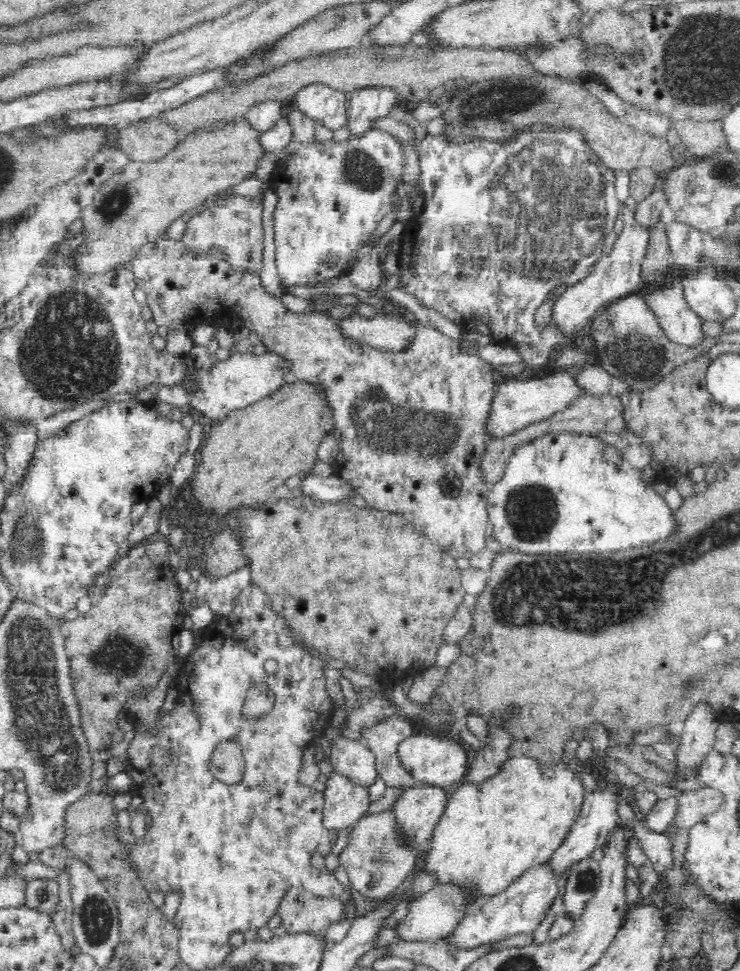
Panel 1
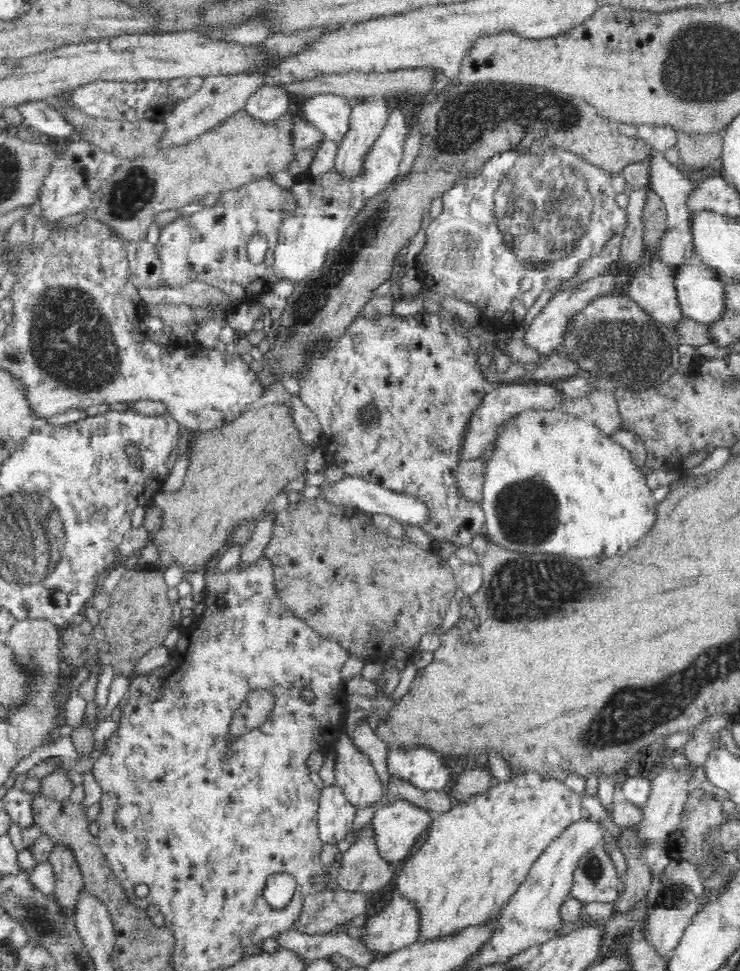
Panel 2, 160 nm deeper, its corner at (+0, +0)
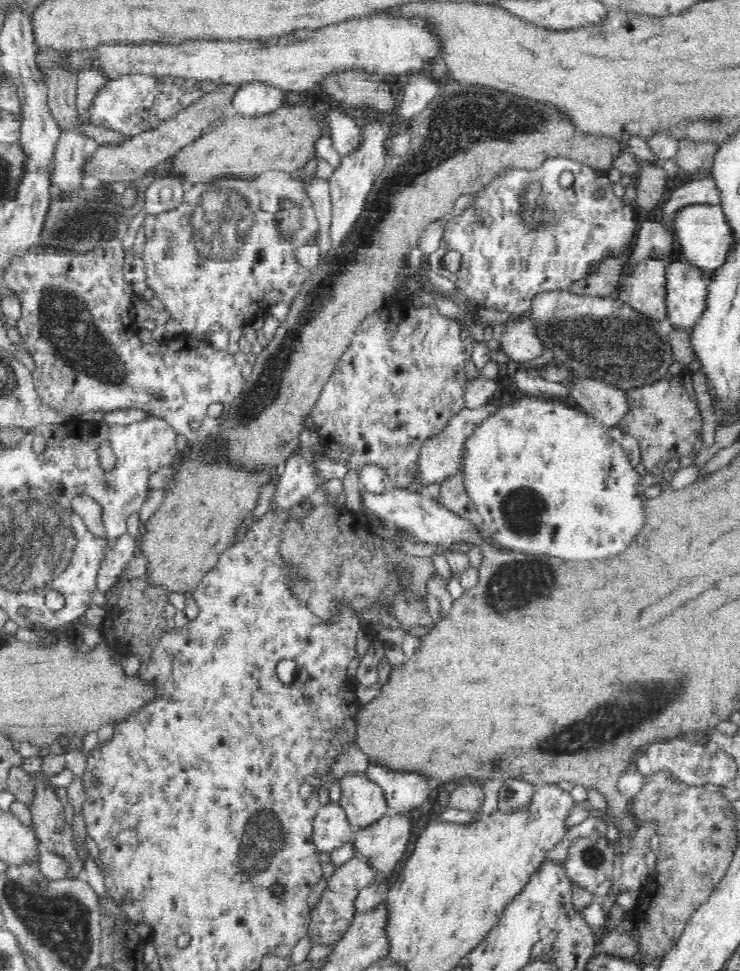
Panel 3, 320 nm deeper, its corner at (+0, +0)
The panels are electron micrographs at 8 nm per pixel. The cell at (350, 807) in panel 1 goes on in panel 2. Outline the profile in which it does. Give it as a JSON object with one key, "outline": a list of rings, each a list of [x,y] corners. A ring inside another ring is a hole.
{"outline":[[[334,783],[322,788],[317,817],[320,840],[328,844],[342,841],[354,824],[357,810],[340,785]]]}

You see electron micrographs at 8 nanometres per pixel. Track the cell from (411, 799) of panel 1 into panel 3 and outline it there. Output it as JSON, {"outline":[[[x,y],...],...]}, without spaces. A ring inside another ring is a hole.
{"outline":[[[413,813],[384,814],[367,827],[355,831],[352,843],[356,854],[366,858],[381,877],[391,873],[396,864],[404,858],[412,836],[412,817]]]}

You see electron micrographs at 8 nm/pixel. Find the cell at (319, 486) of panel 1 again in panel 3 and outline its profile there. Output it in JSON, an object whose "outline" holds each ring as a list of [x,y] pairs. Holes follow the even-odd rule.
{"outline":[[[362,484],[359,488],[359,496],[361,496],[359,498],[361,508],[366,515],[373,514],[389,524],[406,528],[412,535],[418,537],[418,547],[425,543],[444,546],[444,548],[454,548],[458,543],[478,546],[485,541],[481,531],[474,530],[474,525],[467,517],[448,510],[424,490],[394,488],[394,490],[370,492]]]}

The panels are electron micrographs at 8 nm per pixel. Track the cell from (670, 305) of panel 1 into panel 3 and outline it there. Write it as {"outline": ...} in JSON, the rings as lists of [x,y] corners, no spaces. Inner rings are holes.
{"outline":[[[664,259],[631,263],[627,278],[615,295],[638,312],[656,321],[667,320],[667,267]]]}

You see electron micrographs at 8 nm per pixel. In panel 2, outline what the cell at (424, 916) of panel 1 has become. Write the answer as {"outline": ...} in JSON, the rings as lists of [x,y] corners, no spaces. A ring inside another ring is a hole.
{"outline":[[[394,893],[392,900],[365,922],[366,935],[362,941],[372,951],[390,954],[411,944],[425,940],[422,938],[422,911],[416,901]]]}

